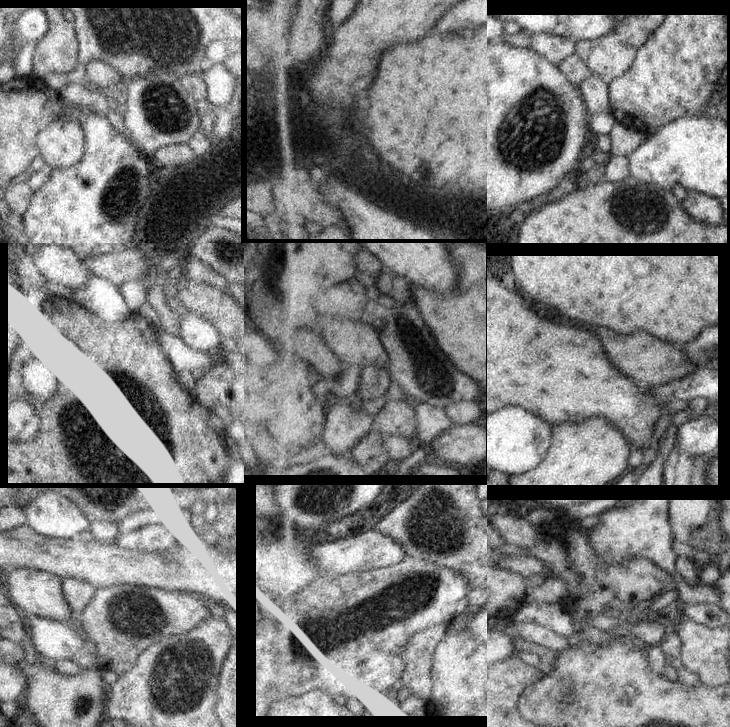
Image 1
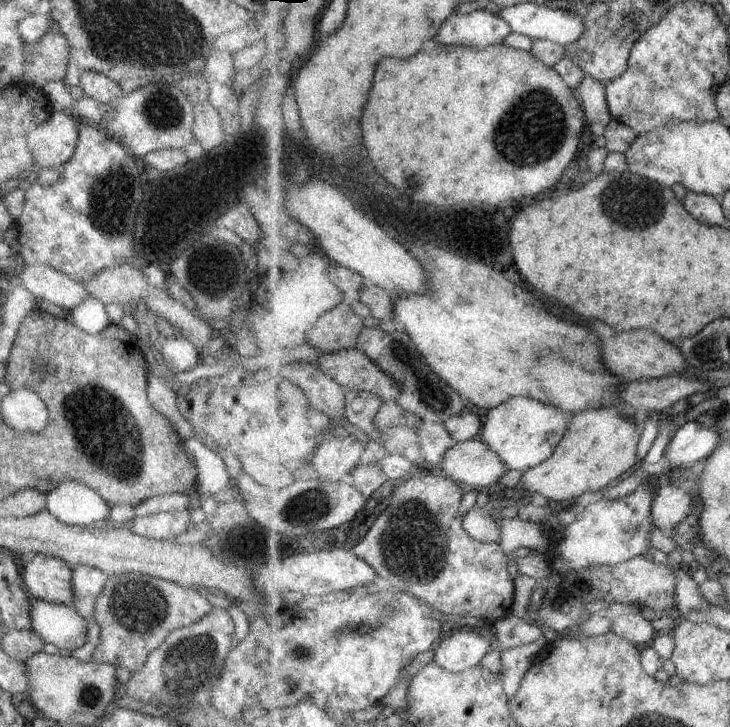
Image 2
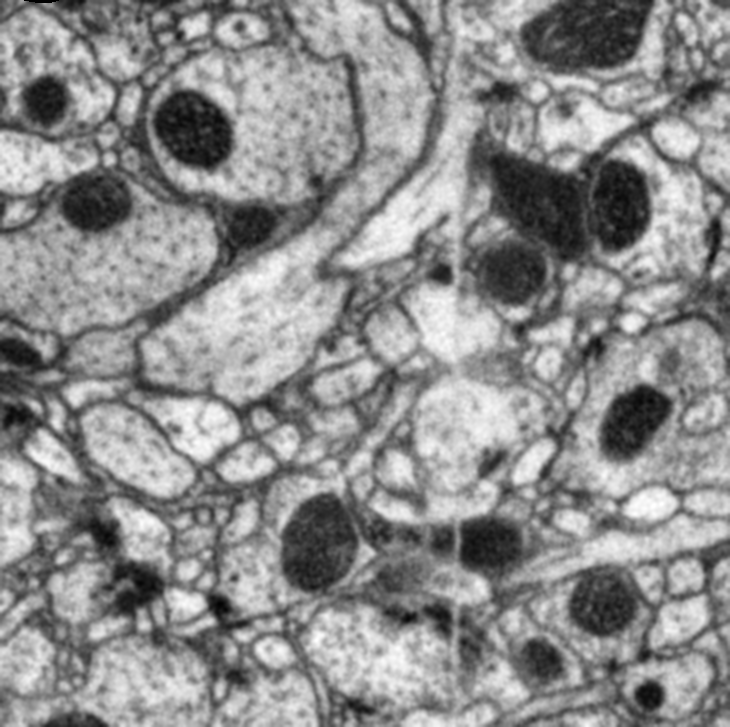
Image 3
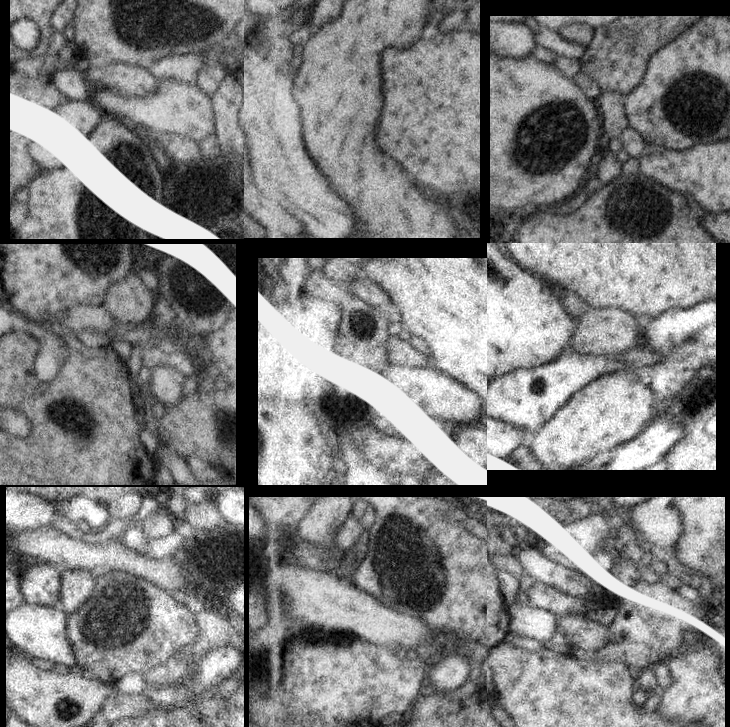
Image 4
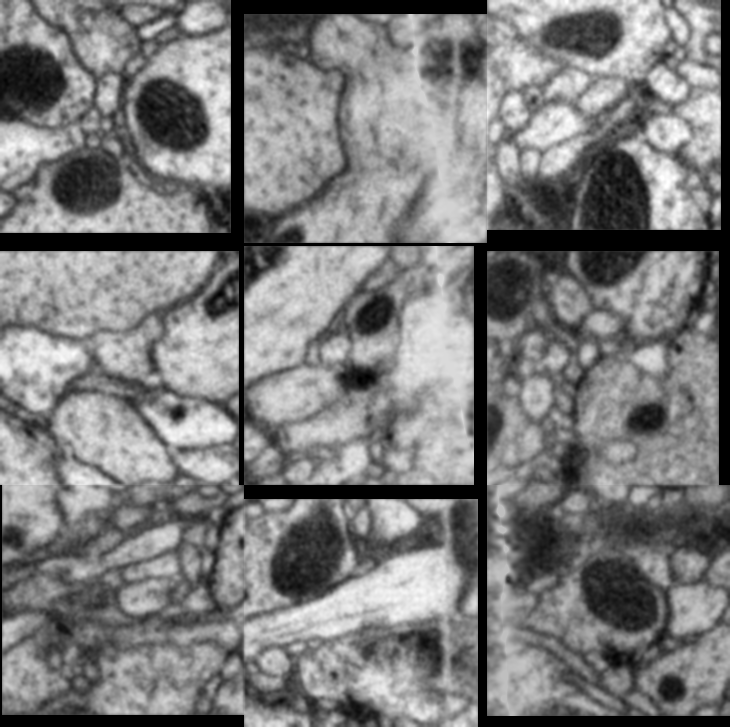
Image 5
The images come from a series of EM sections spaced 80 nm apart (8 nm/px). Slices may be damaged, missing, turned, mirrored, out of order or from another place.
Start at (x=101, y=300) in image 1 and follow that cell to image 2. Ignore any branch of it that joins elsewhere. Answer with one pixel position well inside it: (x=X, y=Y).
(x=90, y=315)

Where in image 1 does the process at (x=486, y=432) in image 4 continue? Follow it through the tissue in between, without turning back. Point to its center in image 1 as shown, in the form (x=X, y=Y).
(x=433, y=420)

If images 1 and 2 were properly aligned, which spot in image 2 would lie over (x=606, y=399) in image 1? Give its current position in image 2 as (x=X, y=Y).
(x=608, y=397)

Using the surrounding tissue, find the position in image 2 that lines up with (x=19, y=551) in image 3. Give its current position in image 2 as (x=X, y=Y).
(x=710, y=551)

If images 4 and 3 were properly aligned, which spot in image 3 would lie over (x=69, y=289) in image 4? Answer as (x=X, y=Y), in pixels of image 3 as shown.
(x=644, y=276)

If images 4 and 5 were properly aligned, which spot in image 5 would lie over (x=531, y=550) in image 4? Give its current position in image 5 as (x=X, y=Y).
(x=187, y=513)

